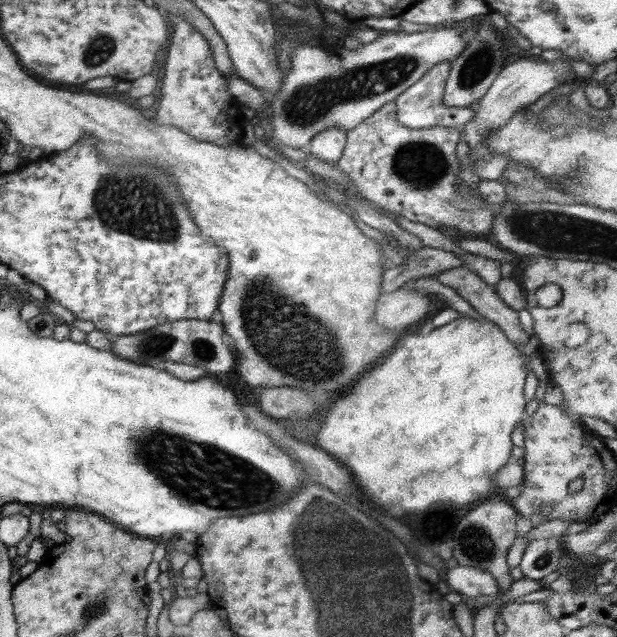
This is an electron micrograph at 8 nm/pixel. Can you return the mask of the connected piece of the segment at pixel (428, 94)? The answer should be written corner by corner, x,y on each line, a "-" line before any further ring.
450,61
437,63
432,69
429,69
429,72
420,81
405,89
394,101
397,121
410,129
422,129
440,125
462,130
464,125
474,117
477,110
474,110
474,106
472,108
471,106
452,107
443,102
445,83
448,79
450,68

